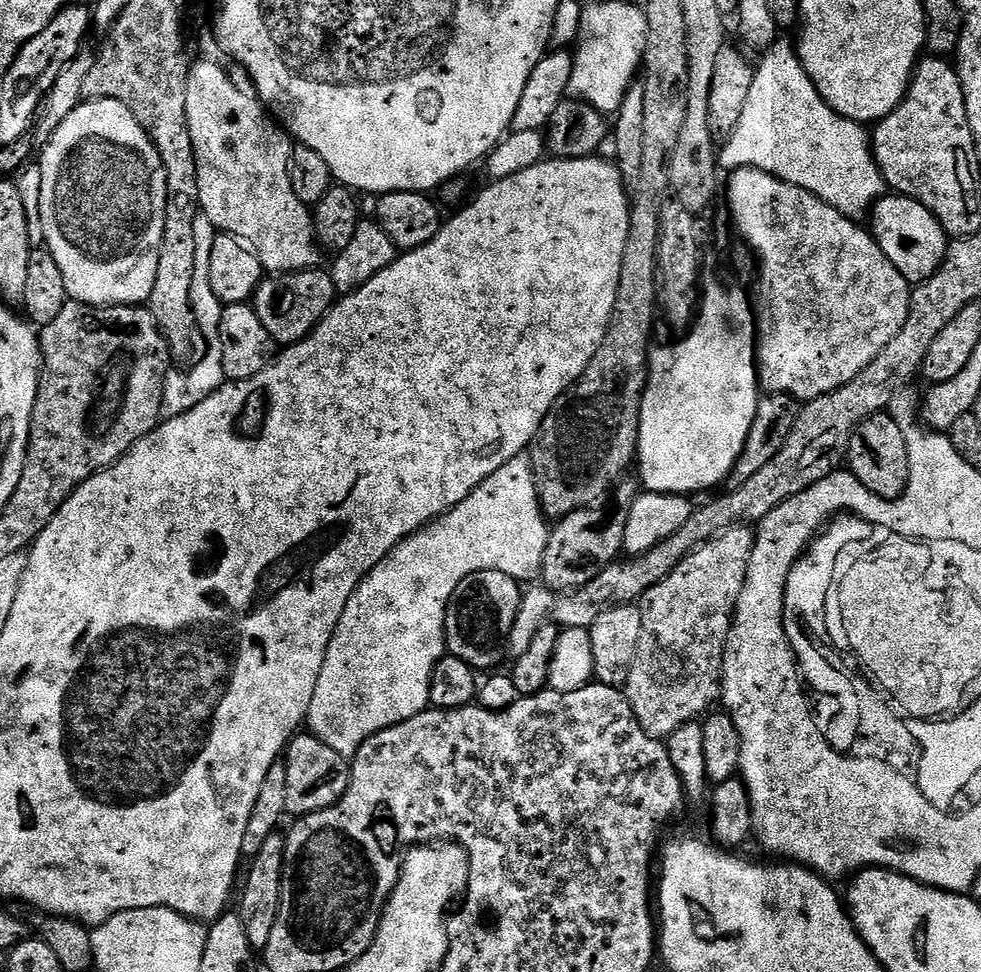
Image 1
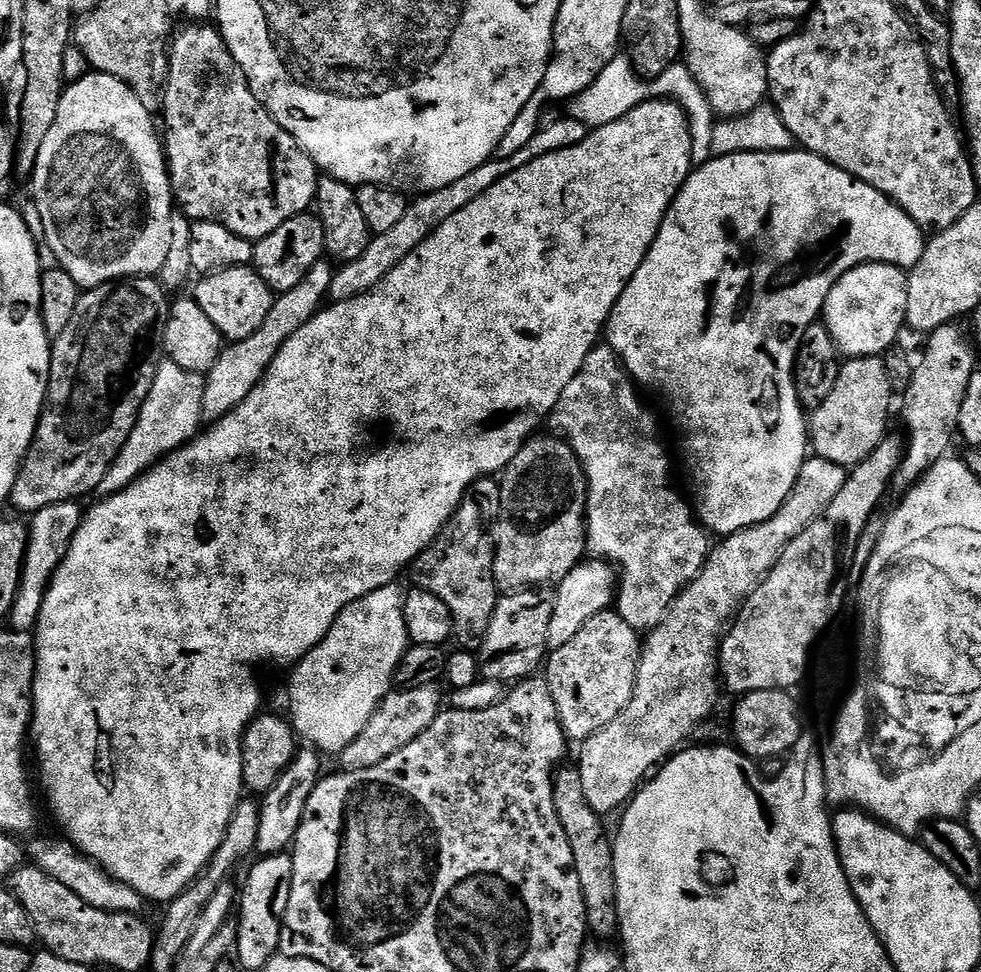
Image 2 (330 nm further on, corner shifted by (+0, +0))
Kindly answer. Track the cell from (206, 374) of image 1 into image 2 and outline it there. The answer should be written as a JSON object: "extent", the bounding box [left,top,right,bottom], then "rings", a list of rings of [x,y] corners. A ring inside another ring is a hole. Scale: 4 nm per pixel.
{"extent":[98,358,205,497],"rings":[[[167,358],[161,360],[154,386],[150,386],[150,394],[138,414],[134,430],[118,458],[114,458],[110,470],[106,470],[106,478],[102,478],[98,489],[101,497],[126,490],[126,486],[133,484],[165,456],[196,439],[204,420],[204,382],[205,377],[201,373],[182,370]]]}

